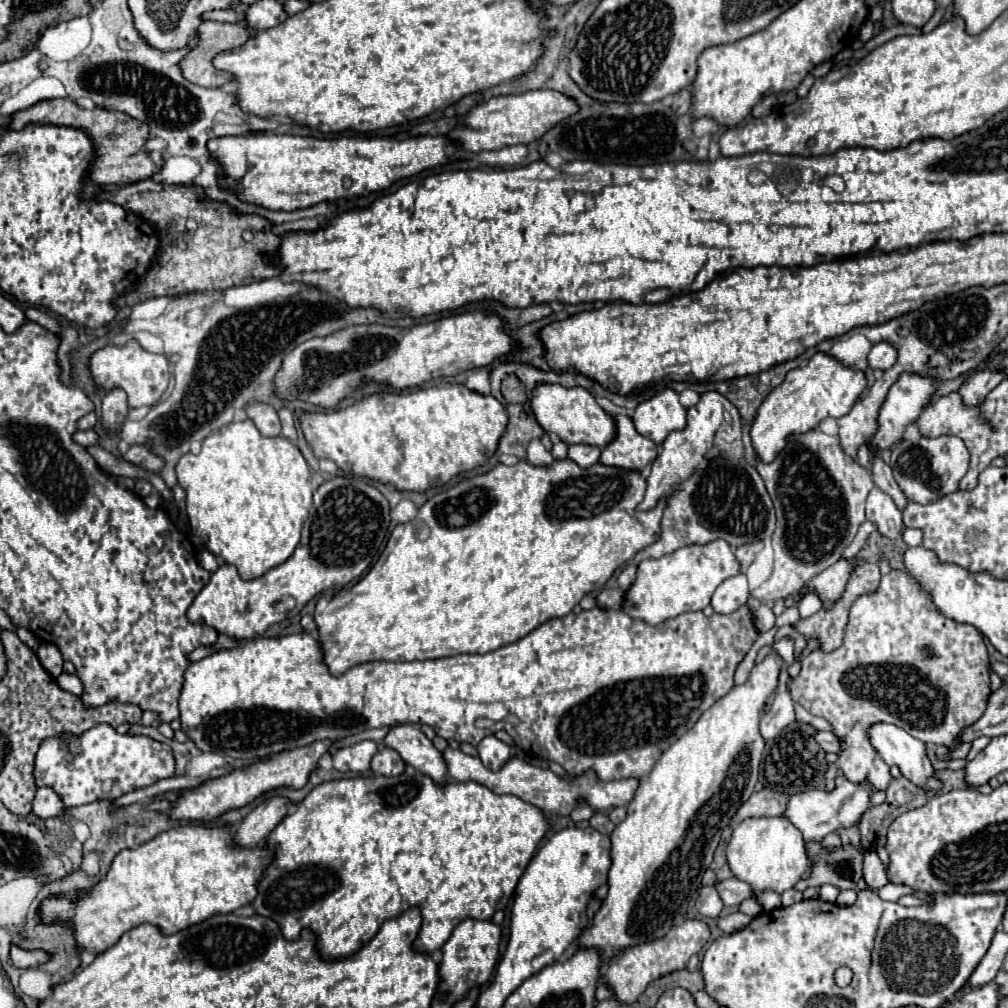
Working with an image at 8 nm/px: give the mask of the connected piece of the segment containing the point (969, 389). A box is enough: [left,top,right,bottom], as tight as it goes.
[957,370,1003,406]

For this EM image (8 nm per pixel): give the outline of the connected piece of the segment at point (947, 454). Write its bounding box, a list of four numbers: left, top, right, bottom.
[891,436,969,504]

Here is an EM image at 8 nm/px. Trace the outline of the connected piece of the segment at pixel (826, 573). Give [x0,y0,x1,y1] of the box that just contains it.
[807,558,859,608]

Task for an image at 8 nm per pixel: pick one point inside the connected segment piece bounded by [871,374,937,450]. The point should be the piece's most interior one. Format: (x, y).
(908, 397)

